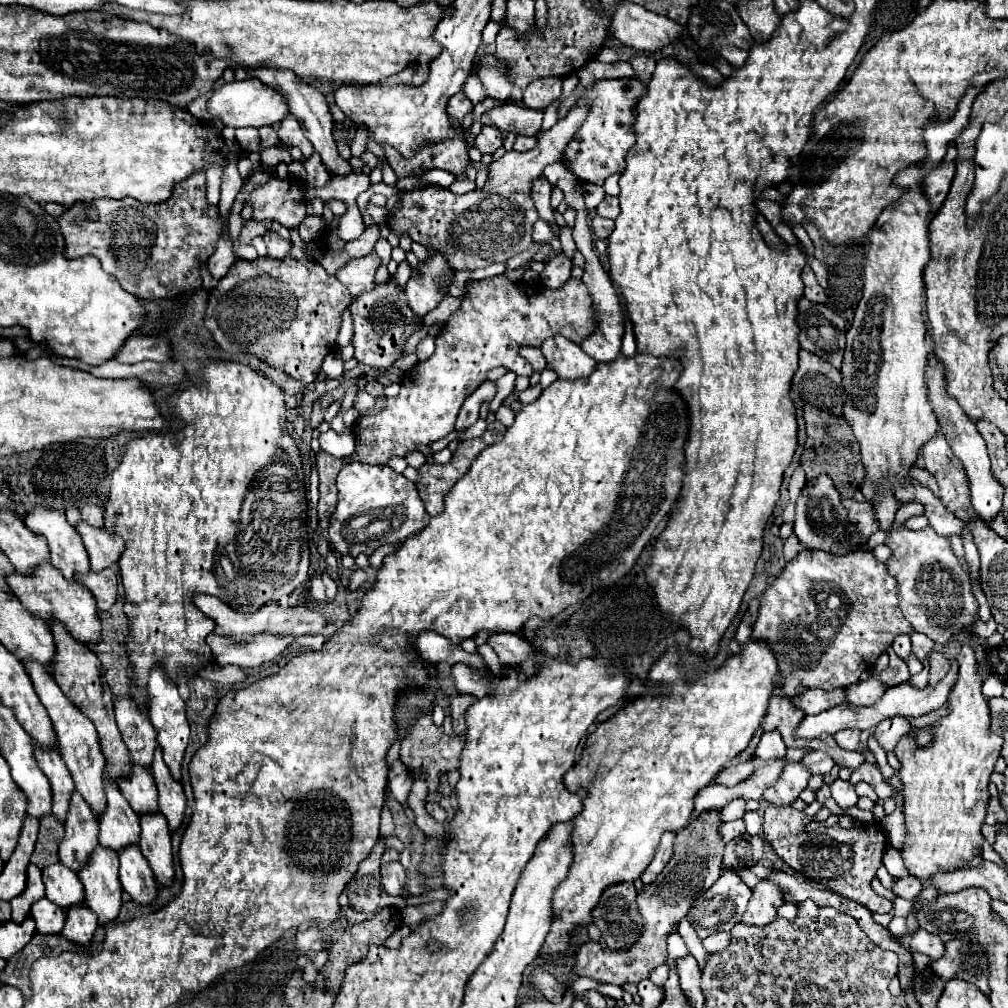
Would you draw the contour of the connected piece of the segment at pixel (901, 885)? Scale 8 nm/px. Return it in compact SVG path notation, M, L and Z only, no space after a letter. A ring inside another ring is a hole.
M905 876L905 878L897 880L893 892L905 900L915 900L915 898L919 898L921 888L923 888L921 880L917 880L915 876Z

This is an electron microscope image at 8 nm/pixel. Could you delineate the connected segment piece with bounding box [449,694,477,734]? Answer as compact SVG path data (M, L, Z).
M457 694L451 698L451 716L453 716L453 734L465 732L465 712L477 698L471 694Z

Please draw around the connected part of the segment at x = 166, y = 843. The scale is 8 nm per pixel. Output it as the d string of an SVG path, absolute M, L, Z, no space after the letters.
M161 812L141 814L141 834L139 848L147 858L157 882L161 886L171 886L175 878L173 854L171 854L171 836L165 816Z

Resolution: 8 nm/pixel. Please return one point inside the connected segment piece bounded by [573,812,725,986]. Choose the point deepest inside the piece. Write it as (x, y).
(696, 864)

